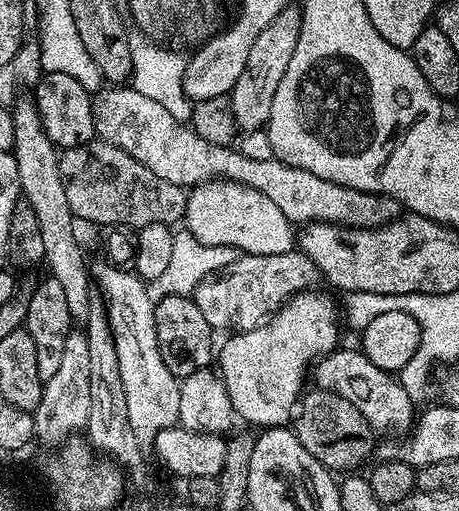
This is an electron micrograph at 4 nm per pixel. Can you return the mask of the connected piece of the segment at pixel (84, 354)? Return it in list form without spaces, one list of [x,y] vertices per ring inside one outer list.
[[[73,328],[66,336],[66,349],[58,372],[44,383],[42,400],[32,415],[36,438],[46,446],[59,447],[88,425],[90,416],[90,344],[83,329]]]

